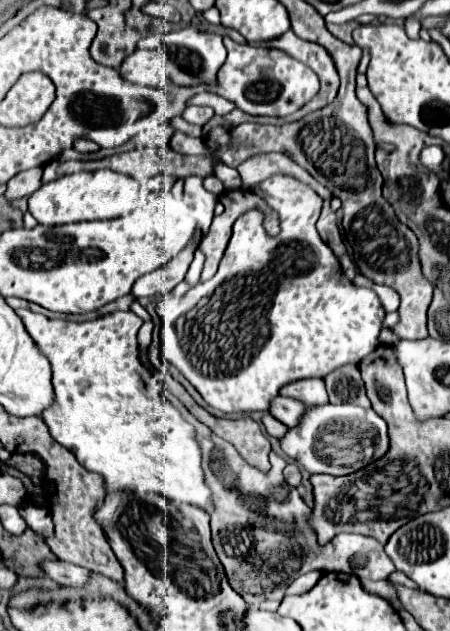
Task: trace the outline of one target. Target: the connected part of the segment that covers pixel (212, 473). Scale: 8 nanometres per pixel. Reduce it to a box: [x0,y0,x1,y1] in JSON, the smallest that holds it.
[168,396,396,604]

